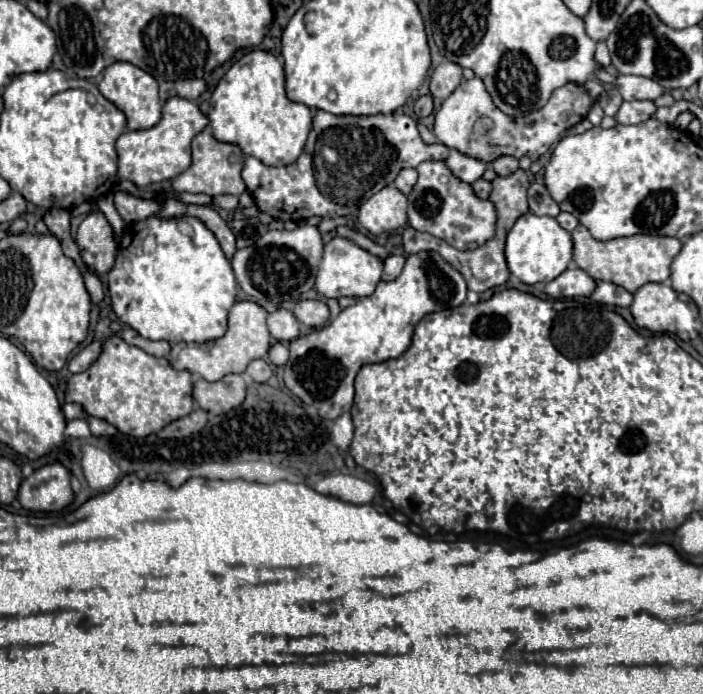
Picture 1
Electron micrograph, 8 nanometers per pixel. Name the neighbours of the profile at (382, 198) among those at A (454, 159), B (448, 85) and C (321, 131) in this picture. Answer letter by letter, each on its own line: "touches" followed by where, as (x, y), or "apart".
A: apart
B: apart
C: touches (370, 196)

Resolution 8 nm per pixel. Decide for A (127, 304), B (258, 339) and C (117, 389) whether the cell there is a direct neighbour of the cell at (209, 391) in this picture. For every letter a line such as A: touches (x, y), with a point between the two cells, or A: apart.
A: apart
B: touches (220, 379)
C: touches (191, 393)

